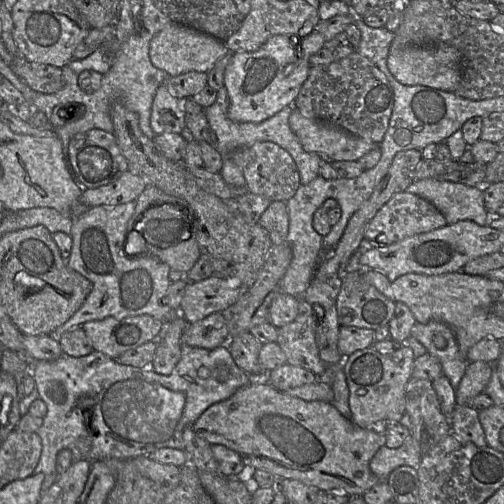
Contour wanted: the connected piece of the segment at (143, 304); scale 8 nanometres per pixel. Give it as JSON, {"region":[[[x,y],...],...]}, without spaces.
{"region":[[[135,201],[117,206],[96,206],[81,215],[72,215],[74,221],[70,236],[73,244],[66,257],[68,267],[80,273],[92,283],[92,290],[81,307],[51,336],[57,338],[64,332],[80,328],[84,323],[108,317],[123,319],[131,316],[149,315],[171,323],[180,317],[180,311],[165,304],[165,296],[171,284],[171,268],[149,255],[128,256],[125,243],[129,233],[128,223],[134,214]]]}

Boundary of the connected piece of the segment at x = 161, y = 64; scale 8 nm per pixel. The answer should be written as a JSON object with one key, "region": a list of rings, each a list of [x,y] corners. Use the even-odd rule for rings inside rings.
{"region":[[[173,23],[152,38],[149,57],[156,68],[165,71],[169,76],[176,76],[190,71],[207,73],[229,52],[231,51],[224,41],[188,26]]]}

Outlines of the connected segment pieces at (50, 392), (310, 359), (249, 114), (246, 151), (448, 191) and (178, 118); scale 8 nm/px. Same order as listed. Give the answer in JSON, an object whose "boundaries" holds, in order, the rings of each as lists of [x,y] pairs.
{"boundaries":[[[[181,338],[180,350],[181,358],[168,375],[158,374],[151,368],[122,365],[97,351],[82,357],[72,357],[63,352],[55,361],[36,360],[28,364],[29,375],[35,381],[39,399],[47,405],[43,424],[37,431],[42,441],[42,452],[35,472],[45,476],[41,496],[58,479],[56,459],[61,450],[70,450],[74,461],[133,459],[148,456],[161,448],[185,451],[184,429],[192,429],[195,421],[208,407],[228,399],[252,380],[251,375],[236,365],[226,345],[209,350],[188,346],[182,343]]],[[[299,297],[298,302],[296,318],[291,323],[277,328],[276,343],[286,355],[286,364],[308,369],[320,377],[328,368],[321,360],[316,344],[316,315],[303,297]]],[[[314,30],[304,37],[290,35],[275,35],[270,37],[257,51],[233,53],[224,74],[224,86],[228,90],[228,117],[235,122],[262,122],[284,107],[293,105],[300,88],[307,79],[310,70],[310,57],[324,47],[324,37]]],[[[269,141],[256,142],[230,154],[234,163],[241,168],[246,187],[254,195],[262,195],[272,201],[288,201],[301,186],[298,167],[292,156],[279,145]]],[[[426,178],[413,181],[406,192],[413,193],[433,204],[443,213],[449,225],[458,221],[469,220],[481,226],[489,226],[489,219],[494,218],[488,215],[485,208],[482,187],[470,187],[460,183]]],[[[167,81],[156,91],[151,107],[150,125],[155,135],[163,133],[184,135],[186,131],[183,100],[172,94]]]]}

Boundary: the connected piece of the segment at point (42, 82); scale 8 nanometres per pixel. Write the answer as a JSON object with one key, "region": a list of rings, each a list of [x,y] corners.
{"region":[[[14,59],[10,67],[34,91],[55,93],[63,86],[61,68],[27,60]]]}

